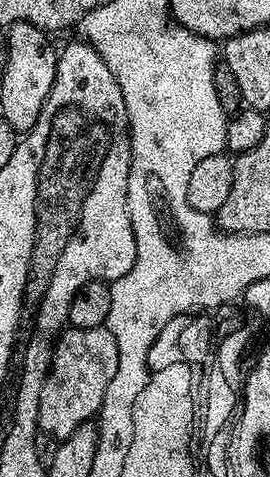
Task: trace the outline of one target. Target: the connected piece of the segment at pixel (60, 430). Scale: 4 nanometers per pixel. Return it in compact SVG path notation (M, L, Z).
M106 325L93 329L68 326L55 340L51 367L39 398L39 431L61 441L78 423L98 416L109 381L117 373L117 341Z

